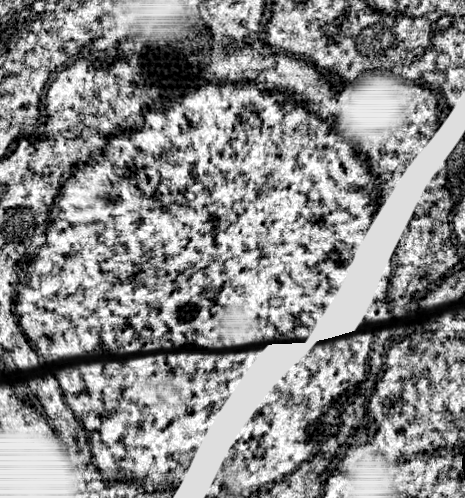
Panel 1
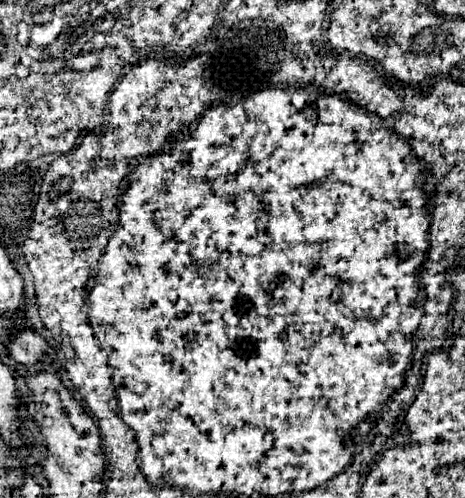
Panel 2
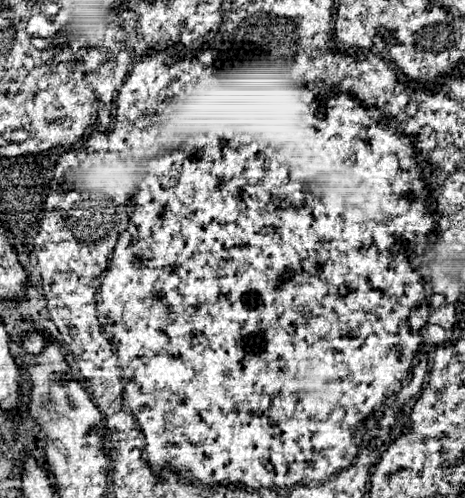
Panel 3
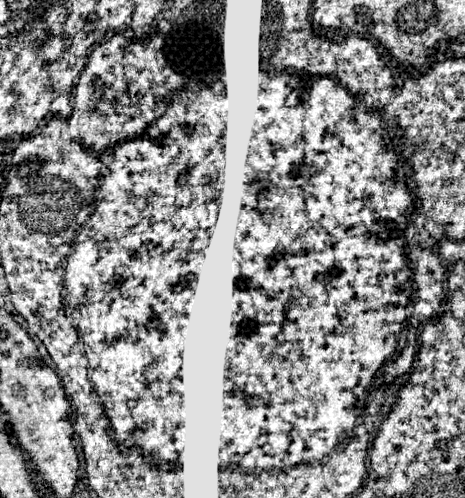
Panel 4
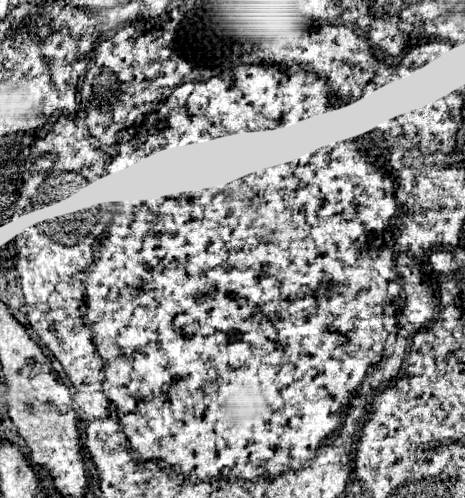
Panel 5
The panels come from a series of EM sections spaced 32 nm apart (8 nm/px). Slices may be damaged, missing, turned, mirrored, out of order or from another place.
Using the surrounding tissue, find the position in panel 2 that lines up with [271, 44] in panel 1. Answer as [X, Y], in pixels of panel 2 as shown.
[334, 45]

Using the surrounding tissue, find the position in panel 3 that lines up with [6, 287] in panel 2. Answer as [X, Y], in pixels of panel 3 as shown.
[15, 281]

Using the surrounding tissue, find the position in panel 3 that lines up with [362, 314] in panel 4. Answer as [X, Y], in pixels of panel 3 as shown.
[373, 334]

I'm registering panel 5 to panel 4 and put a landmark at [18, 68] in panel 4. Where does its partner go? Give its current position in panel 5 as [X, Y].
[22, 66]

